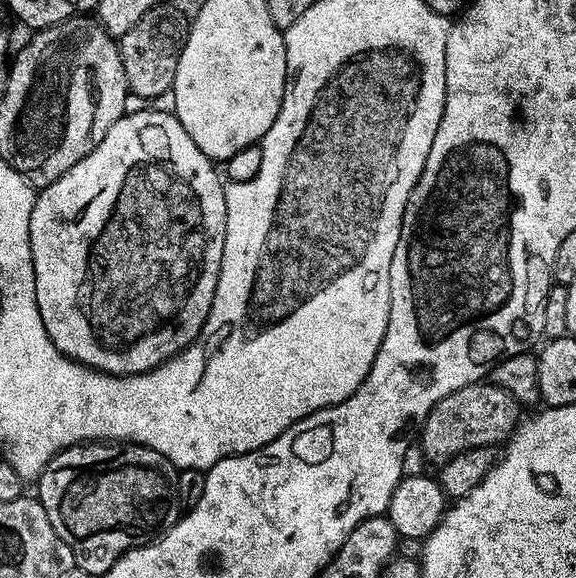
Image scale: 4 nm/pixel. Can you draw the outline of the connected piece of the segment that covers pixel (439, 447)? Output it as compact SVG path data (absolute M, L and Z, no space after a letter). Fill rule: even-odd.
M486 380L472 382L449 398L437 402L432 412L428 412L425 422L420 427L422 454L428 461L434 462L433 464L441 464L472 448L497 447L505 443L519 425L518 409L518 399L513 398L504 388Z

